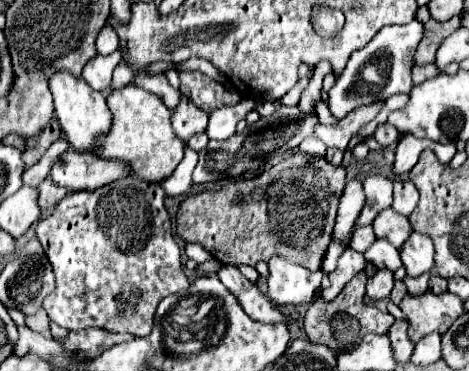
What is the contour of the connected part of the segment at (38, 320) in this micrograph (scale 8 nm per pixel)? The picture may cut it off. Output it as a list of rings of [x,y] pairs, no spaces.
[[[41,308],[35,316],[27,316],[27,326],[39,334],[43,334],[45,338],[51,338],[51,330],[49,330],[49,318],[47,312]]]

